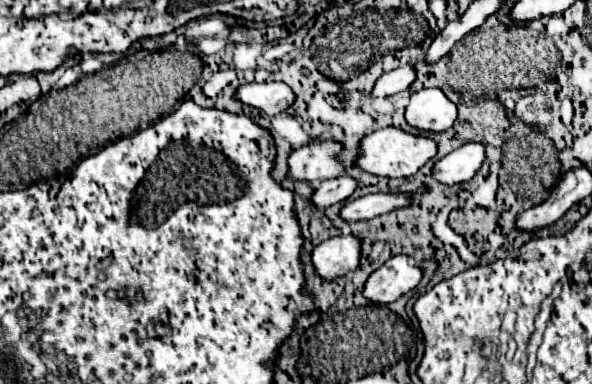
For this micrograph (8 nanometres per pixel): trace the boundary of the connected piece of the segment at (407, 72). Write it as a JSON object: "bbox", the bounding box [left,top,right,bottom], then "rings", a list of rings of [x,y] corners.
{"bbox":[371,64,417,98],"rings":[[[405,64],[405,66],[397,68],[397,70],[391,70],[391,72],[383,74],[377,80],[371,96],[377,98],[377,96],[391,96],[391,94],[403,92],[403,90],[407,90],[415,82],[415,78],[417,78],[415,68],[411,64]]]}

